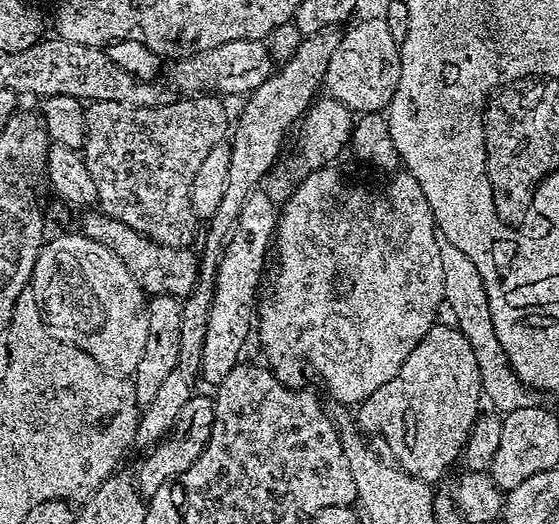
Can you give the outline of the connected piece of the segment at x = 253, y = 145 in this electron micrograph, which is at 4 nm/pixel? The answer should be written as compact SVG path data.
M335 28L316 34L307 34L303 37L292 57L285 59L280 72L271 74L268 81L260 84L253 94L245 99L246 107L238 118L238 127L233 127L232 137L229 139L230 164L228 172L228 188L224 190L224 200L216 210L216 216L208 220L210 226L206 230L206 247L200 254L200 269L198 285L193 294L182 302L180 316L180 360L172 372L168 372L164 384L160 384L160 392L156 392L152 404L148 404L138 420L137 445L154 448L159 445L174 429L178 417L184 408L195 397L194 385L200 382L200 359L204 356L204 332L208 332L208 314L214 303L214 277L218 272L218 265L222 259L222 249L234 233L234 226L238 222L240 212L250 195L259 189L262 179L271 173L274 161L282 150L282 141L290 130L290 125L297 123L309 110L311 102L319 97L323 89L328 60L332 60L332 52L336 52L336 44L340 44L343 31Z

